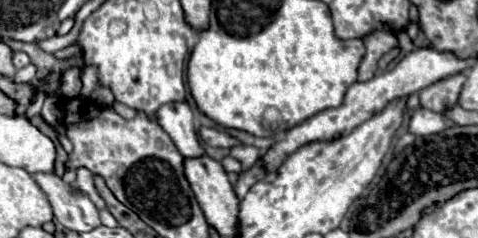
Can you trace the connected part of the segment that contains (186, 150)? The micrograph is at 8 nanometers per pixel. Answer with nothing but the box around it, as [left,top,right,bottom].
[157,103,205,159]

